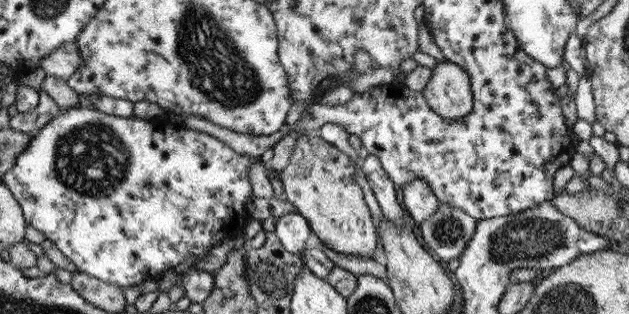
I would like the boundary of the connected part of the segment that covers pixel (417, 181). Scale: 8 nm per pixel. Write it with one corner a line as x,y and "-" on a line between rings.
420,175
404,184
403,195
402,203
404,203
404,207
407,207
411,218
416,220
419,227
430,215
436,214
439,201
428,182

